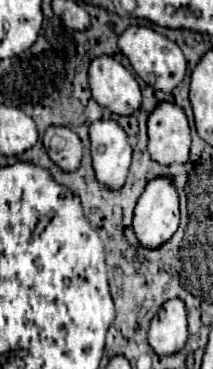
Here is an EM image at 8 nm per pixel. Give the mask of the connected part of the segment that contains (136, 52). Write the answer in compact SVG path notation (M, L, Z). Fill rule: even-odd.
M129 26L119 36L119 50L121 50L121 54L125 54L129 58L133 70L145 80L145 84L149 84L165 94L169 94L185 78L187 62L185 62L181 48L147 26Z

